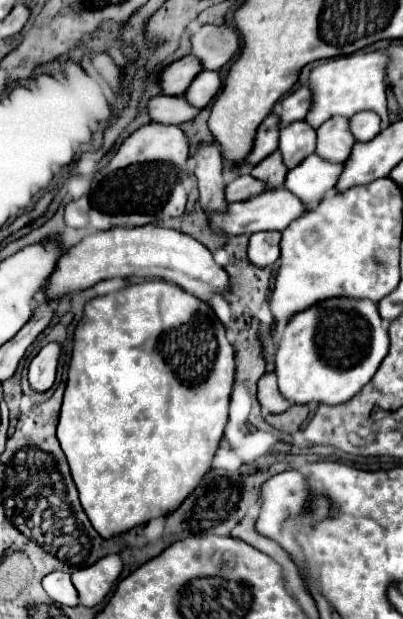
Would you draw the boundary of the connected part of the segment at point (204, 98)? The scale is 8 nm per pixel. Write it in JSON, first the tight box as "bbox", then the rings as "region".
{"bbox":[181,71,221,109],"region":[[[203,71],[199,73],[199,77],[195,77],[195,81],[191,81],[191,89],[187,89],[187,93],[183,93],[181,97],[187,97],[197,109],[203,109],[215,97],[219,85],[221,79],[217,71]]]}

